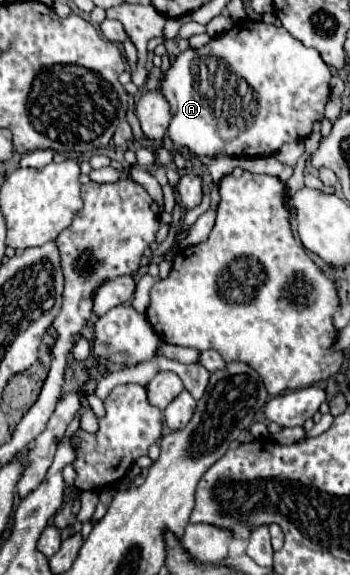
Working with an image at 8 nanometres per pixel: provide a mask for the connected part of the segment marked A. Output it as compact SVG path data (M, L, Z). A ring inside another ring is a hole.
M243 19L227 33L213 37L205 47L187 49L175 57L169 69L163 71L159 91L171 107L171 123L167 135L175 147L187 147L195 155L233 155L233 157L263 157L279 151L283 143L301 141L311 133L315 121L323 119L323 109L329 99L331 69L325 65L317 49L305 47L285 27L267 25L261 21ZM231 117L243 117L245 127L233 139L221 137L221 123Z

